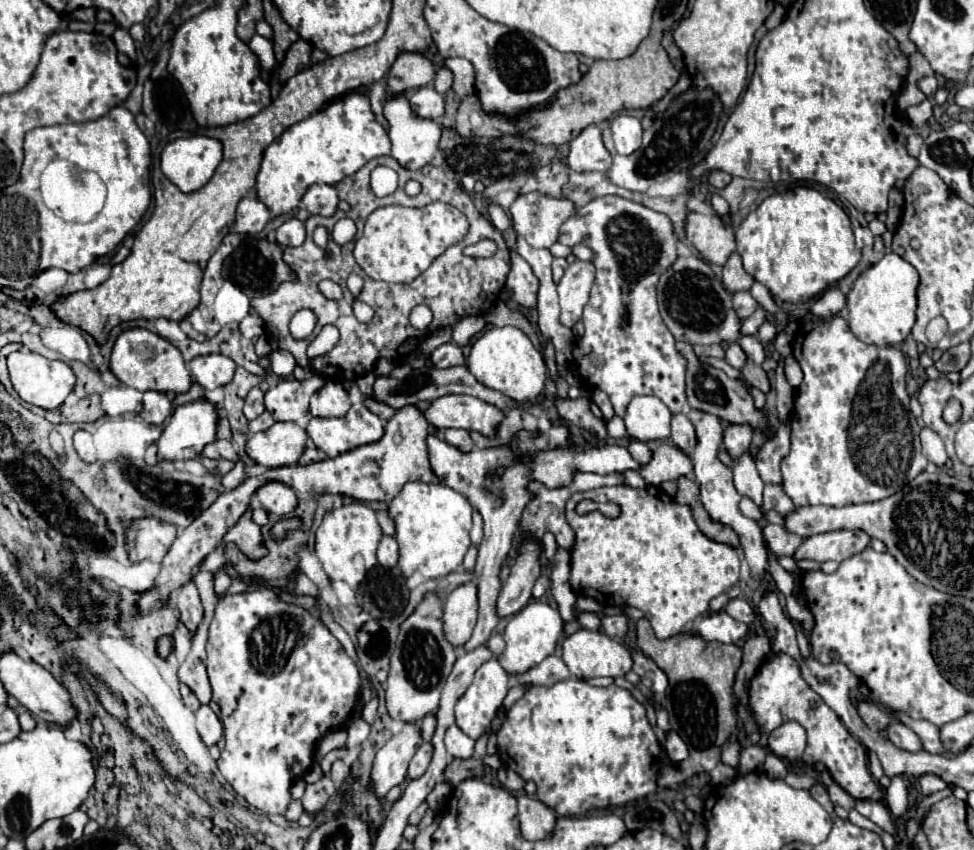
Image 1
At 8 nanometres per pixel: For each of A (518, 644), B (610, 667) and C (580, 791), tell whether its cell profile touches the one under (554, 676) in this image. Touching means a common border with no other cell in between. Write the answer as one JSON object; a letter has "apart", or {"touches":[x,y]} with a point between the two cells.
{"A":{"touches":[532,666]},"B":{"touches":[566,665]},"C":{"touches":[549,685]}}

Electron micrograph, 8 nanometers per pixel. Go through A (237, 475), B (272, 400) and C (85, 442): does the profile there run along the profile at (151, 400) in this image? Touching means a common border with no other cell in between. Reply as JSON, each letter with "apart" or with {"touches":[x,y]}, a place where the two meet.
{"A":"apart","B":"apart","C":"apart"}

